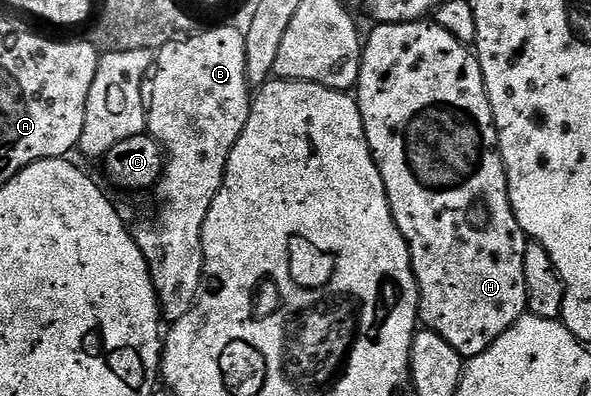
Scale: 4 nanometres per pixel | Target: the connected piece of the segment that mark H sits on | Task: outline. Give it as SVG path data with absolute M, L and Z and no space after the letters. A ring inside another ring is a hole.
M423 18L403 24L375 23L373 27L370 37L367 35L362 45L362 65L356 85L356 99L370 153L380 170L380 178L384 178L384 190L388 194L392 218L410 251L410 269L414 272L414 281L417 284L418 315L421 323L429 331L440 334L440 338L444 338L444 342L448 342L448 346L452 346L452 350L456 350L462 357L484 354L484 350L488 350L488 346L492 346L492 342L496 342L496 338L500 338L500 334L509 330L527 311L526 283L522 269L524 237L516 222L512 202L508 198L508 178L506 168L502 164L502 155L498 153L498 131L484 86L484 74L478 65L477 55L467 45L452 38L452 34L444 30L444 26L429 19ZM481 200L482 208L486 211L486 221L477 228L470 221L470 208L476 207Z

